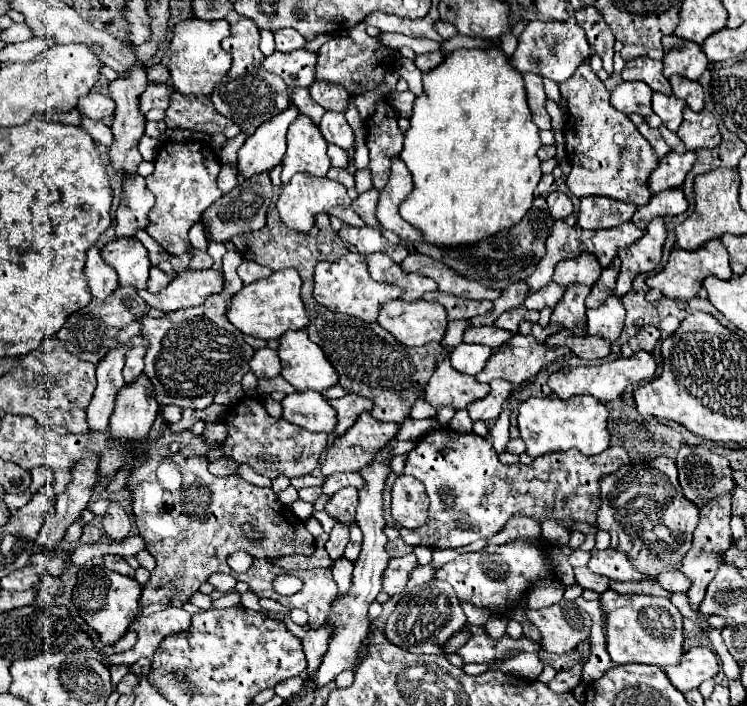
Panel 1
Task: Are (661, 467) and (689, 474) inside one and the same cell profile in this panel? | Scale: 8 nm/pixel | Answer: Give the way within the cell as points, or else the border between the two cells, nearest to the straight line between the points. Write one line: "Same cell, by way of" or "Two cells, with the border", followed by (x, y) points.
Two cells, with the border (675, 461), (682, 492), (699, 509)

